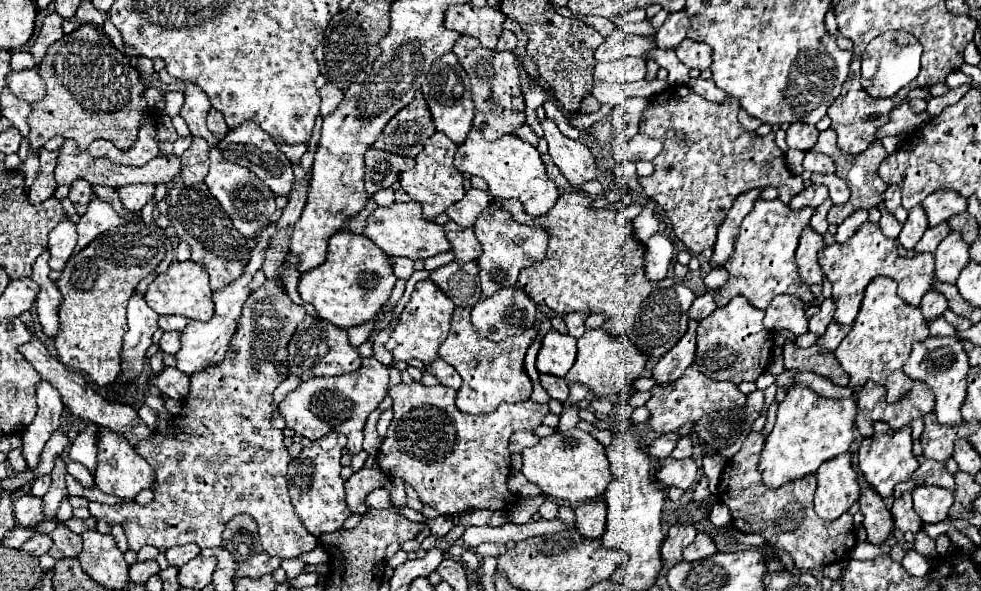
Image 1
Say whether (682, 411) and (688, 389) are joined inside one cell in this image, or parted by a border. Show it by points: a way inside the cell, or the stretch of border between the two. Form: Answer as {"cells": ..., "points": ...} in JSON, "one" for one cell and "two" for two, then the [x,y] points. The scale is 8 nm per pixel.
{"cells":"one","points":[[684,402]]}

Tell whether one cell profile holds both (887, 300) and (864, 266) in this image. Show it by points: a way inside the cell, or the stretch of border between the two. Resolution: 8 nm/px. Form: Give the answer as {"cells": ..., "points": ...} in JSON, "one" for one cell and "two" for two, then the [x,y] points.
{"cells":"two","points":[[854,322],[861,307],[865,288],[873,278],[887,277],[893,279],[897,283],[897,294],[905,302],[913,306],[919,306]]}

